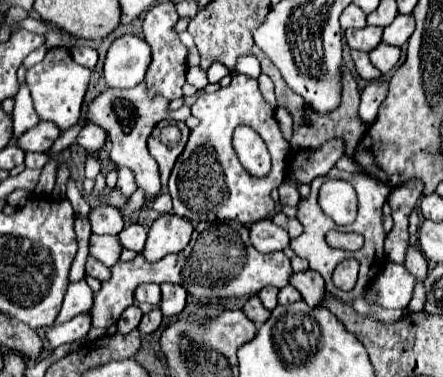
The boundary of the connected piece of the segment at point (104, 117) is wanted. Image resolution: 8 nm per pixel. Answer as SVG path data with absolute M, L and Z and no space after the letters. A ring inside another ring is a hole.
M140 82L138 86L134 88L128 88L128 90L120 90L120 88L108 88L104 92L100 92L90 104L88 104L88 110L86 110L86 118L84 122L92 122L92 124L98 124L102 128L106 128L108 132L108 138L110 138L110 158L116 166L128 166L130 170L134 170L136 174L136 184L140 188L146 190L146 198L154 198L158 192L160 192L160 176L158 176L158 164L154 162L154 158L150 156L148 152L148 136L152 132L152 128L162 122L162 120L175 120L185 121L188 116L191 115L191 109L188 106L181 106L177 110L170 110L168 108L168 100L164 96L150 96L148 92L148 86L146 82ZM134 120L142 120L140 122L140 128L142 132L134 132L136 128L136 122ZM140 138L142 138L142 144L144 148L140 148Z

